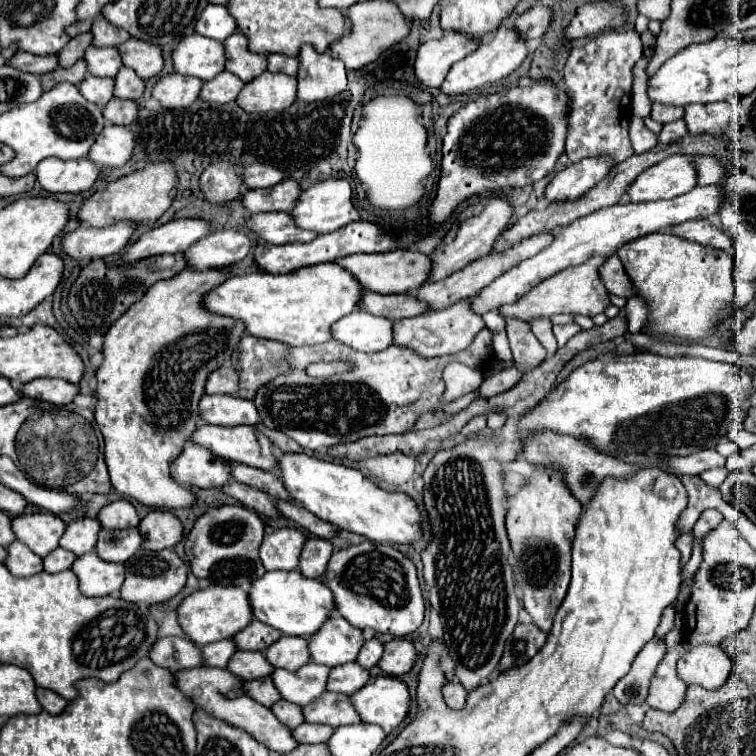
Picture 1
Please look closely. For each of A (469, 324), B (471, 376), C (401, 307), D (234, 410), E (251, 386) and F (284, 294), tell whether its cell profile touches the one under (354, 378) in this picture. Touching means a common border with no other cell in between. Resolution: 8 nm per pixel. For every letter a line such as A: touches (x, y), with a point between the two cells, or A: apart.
A: touches (436, 356)
B: touches (446, 366)
C: apart
D: touches (257, 411)
E: touches (277, 375)
F: touches (310, 345)

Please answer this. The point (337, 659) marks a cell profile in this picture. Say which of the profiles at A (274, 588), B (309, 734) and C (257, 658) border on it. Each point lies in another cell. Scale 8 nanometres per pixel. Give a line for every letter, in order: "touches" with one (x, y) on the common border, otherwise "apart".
A: touches (322, 624)
B: apart
C: apart

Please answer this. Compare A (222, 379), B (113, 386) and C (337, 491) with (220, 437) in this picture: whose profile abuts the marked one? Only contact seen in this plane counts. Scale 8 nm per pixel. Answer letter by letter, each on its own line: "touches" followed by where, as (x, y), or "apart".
A: apart
B: touches (194, 432)
C: touches (277, 462)

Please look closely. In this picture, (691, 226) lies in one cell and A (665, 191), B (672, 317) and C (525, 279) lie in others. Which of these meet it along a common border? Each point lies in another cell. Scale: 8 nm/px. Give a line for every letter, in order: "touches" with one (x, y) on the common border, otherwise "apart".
A: apart
B: touches (699, 243)
C: touches (689, 219)

